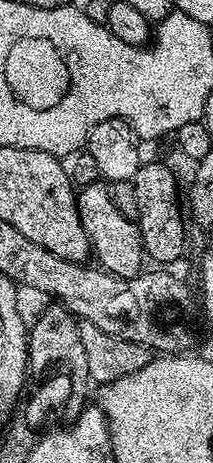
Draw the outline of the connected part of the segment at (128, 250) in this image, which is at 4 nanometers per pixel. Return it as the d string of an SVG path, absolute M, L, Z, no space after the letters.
M102 181L97 182L77 192L77 212L80 213L81 227L89 238L93 254L99 259L99 266L119 279L131 279L141 274L144 267L142 235L137 224L118 209L107 189L109 186Z

